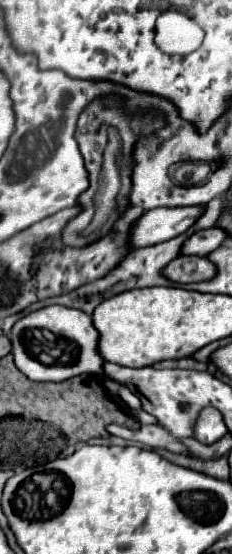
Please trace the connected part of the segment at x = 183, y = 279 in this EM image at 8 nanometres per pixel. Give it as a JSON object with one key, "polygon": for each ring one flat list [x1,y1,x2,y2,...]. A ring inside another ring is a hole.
{"polygon":[[176,257,162,269,162,275,174,283,198,283,214,277,216,269,206,257]]}

